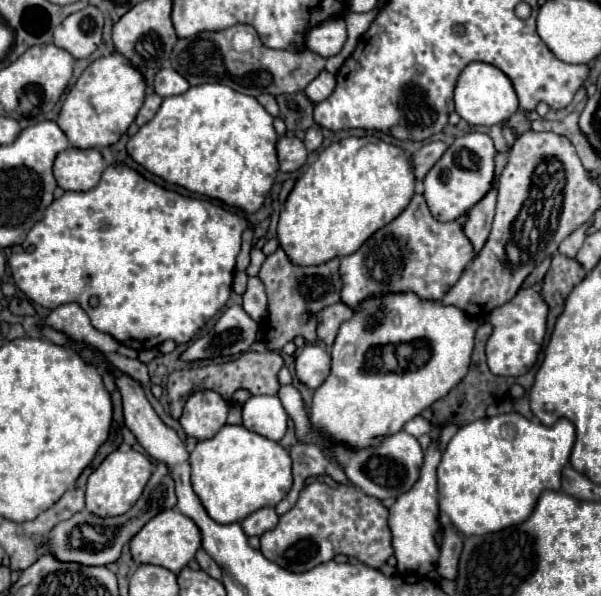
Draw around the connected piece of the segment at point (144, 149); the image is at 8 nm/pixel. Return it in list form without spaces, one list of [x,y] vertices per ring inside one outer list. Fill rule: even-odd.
[[[200,84],[184,94],[164,98],[156,116],[128,140],[126,150],[154,176],[254,214],[278,172],[278,134],[272,120],[252,96],[236,94],[220,84]]]

